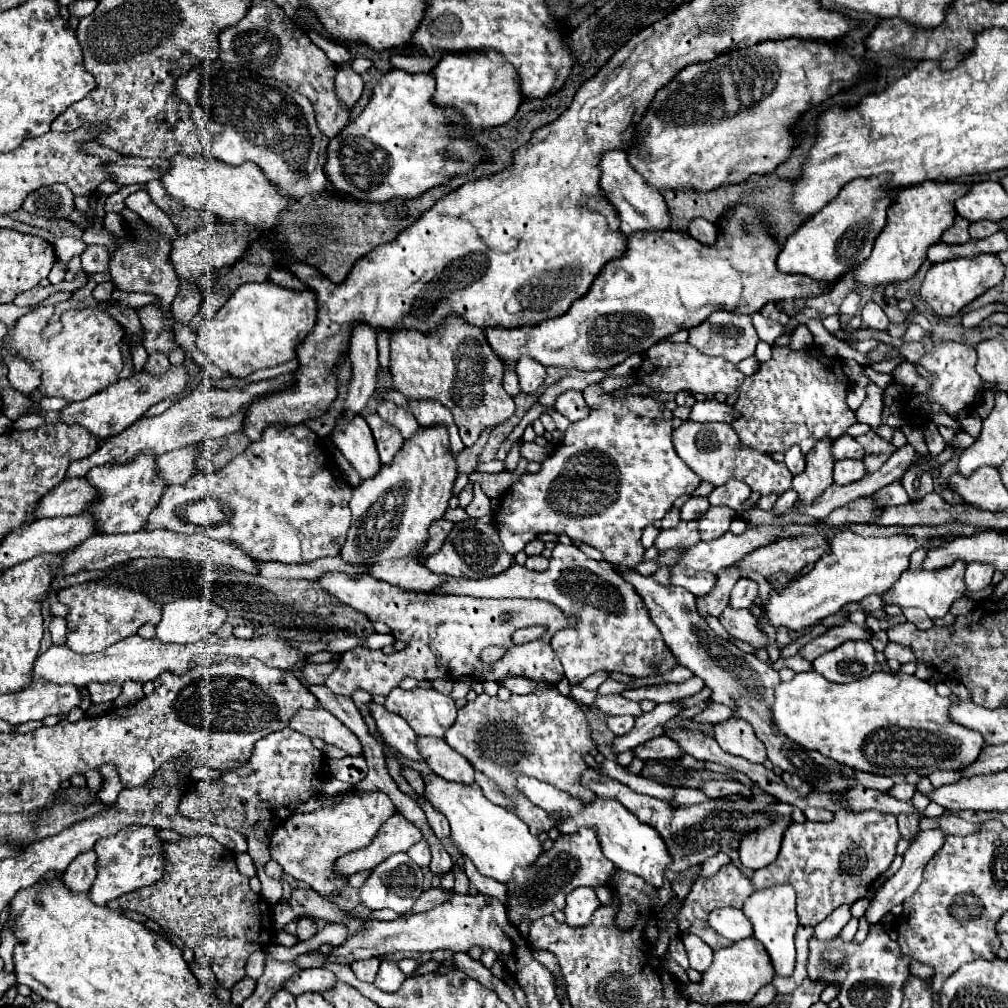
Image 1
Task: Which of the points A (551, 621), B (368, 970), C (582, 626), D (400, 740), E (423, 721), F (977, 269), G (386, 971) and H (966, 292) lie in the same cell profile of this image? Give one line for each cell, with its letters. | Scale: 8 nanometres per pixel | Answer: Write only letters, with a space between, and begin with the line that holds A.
A
B
C
D
E
F H
G

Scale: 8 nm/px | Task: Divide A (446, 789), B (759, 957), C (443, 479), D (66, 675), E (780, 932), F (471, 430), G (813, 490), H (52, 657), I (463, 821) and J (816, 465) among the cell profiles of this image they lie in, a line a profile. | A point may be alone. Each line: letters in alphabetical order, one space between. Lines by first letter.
A I
B
C
D H
E
F
G J

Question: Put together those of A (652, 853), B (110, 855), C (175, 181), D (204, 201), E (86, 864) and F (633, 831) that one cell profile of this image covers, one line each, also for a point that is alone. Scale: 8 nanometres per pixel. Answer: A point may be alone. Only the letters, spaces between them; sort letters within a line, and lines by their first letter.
A F
B
C D
E

